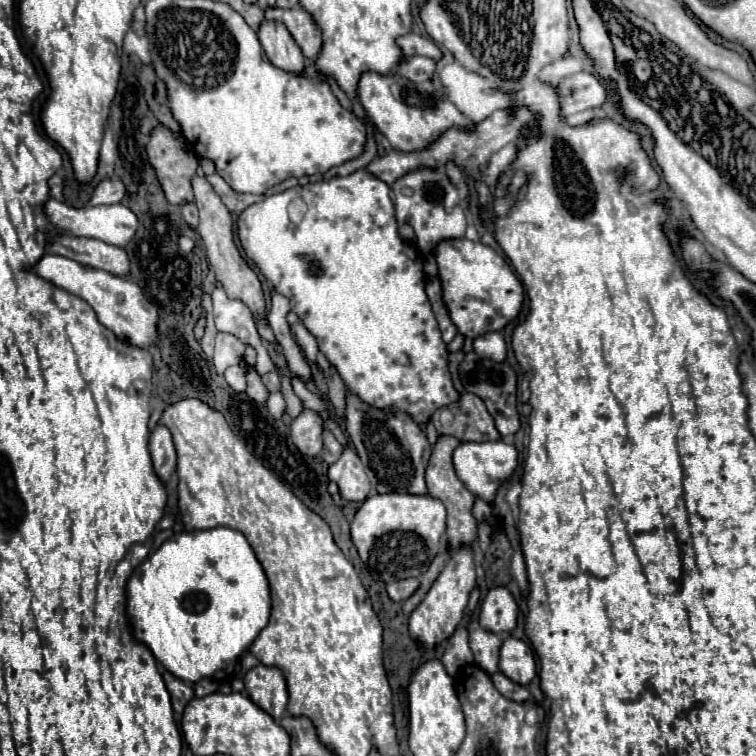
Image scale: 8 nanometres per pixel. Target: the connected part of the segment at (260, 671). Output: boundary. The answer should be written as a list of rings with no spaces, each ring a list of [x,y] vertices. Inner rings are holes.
[[[257,665],[245,675],[245,691],[259,705],[267,711],[275,721],[279,721],[287,707],[287,683],[277,667]]]

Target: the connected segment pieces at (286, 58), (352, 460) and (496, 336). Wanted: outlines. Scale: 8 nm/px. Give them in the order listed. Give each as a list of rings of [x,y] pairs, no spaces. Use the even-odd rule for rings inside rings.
[[[265,19],[261,23],[257,35],[259,35],[263,51],[267,53],[269,61],[275,67],[279,67],[283,71],[291,71],[291,73],[303,71],[305,59],[301,55],[299,45],[295,45],[295,39],[283,25],[283,21],[267,21]]]
[[[349,445],[345,447],[343,455],[337,463],[329,467],[329,479],[339,485],[339,493],[347,501],[365,501],[371,489],[369,477],[365,475],[363,463],[359,461],[359,455]]]
[[[493,331],[493,333],[485,333],[481,337],[477,337],[473,341],[473,351],[479,357],[487,357],[491,361],[503,361],[505,359],[505,341],[501,337],[501,333]]]

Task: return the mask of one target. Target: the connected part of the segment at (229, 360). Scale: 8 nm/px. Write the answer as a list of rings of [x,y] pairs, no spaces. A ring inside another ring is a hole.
[[[217,333],[215,355],[213,355],[217,375],[223,375],[227,367],[241,363],[243,353],[245,353],[245,345],[241,341],[235,341],[235,337],[231,337],[229,333]]]

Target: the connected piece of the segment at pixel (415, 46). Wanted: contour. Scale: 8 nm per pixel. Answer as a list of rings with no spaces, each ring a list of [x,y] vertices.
[[[415,33],[401,35],[401,37],[397,39],[397,45],[401,47],[401,51],[403,51],[405,57],[423,55],[423,57],[431,57],[431,59],[435,59],[435,61],[441,57],[439,47],[437,47],[431,39],[425,39],[425,37],[415,35]]]

